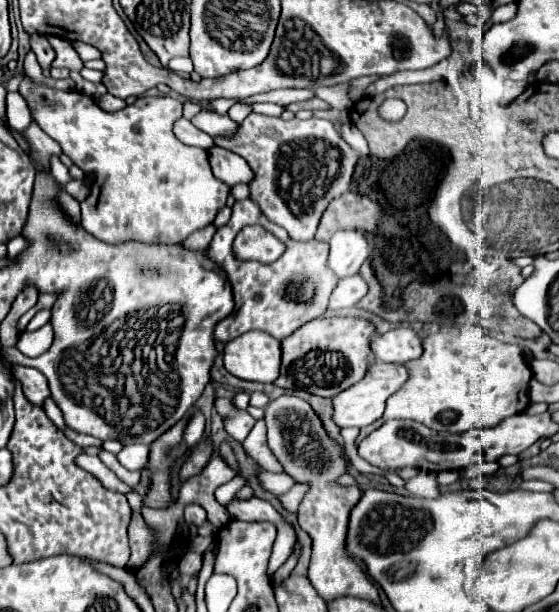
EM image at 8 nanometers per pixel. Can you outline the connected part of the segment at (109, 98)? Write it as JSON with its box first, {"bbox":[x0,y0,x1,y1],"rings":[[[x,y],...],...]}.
{"bbox":[97,94,125,112],"rings":[[[103,94],[103,96],[97,98],[97,104],[107,112],[117,112],[117,110],[121,110],[125,106],[125,100],[121,100],[121,98],[113,96],[113,94]]]}

